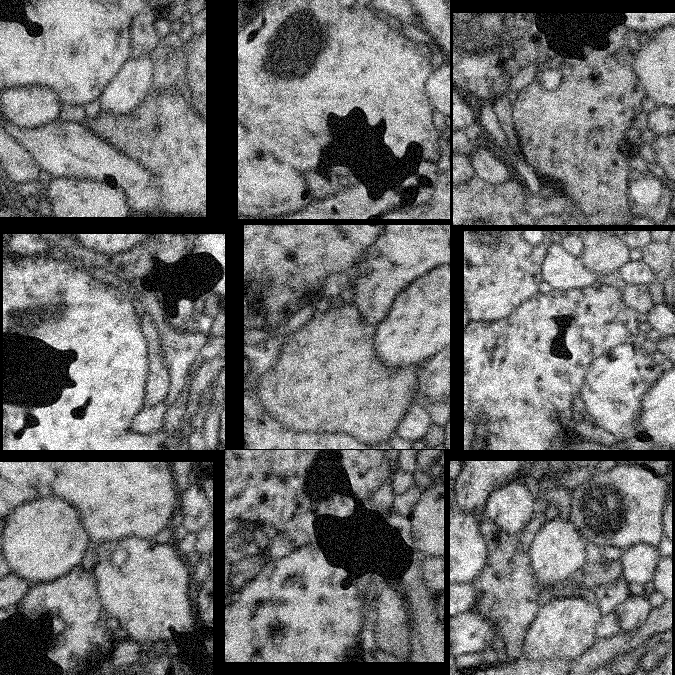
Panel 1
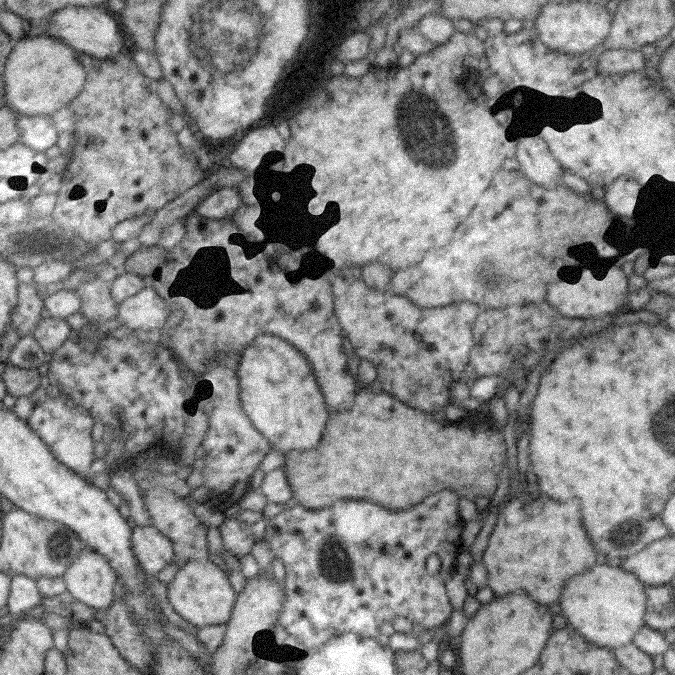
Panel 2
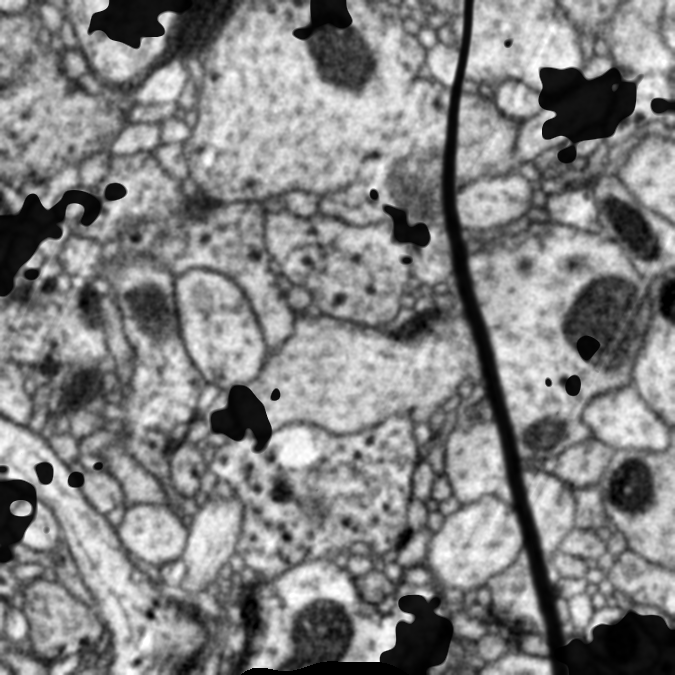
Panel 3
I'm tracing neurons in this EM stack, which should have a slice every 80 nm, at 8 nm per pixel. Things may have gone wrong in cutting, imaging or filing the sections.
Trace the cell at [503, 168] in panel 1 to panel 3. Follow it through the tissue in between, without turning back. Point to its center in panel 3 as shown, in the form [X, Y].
[138, 138]

